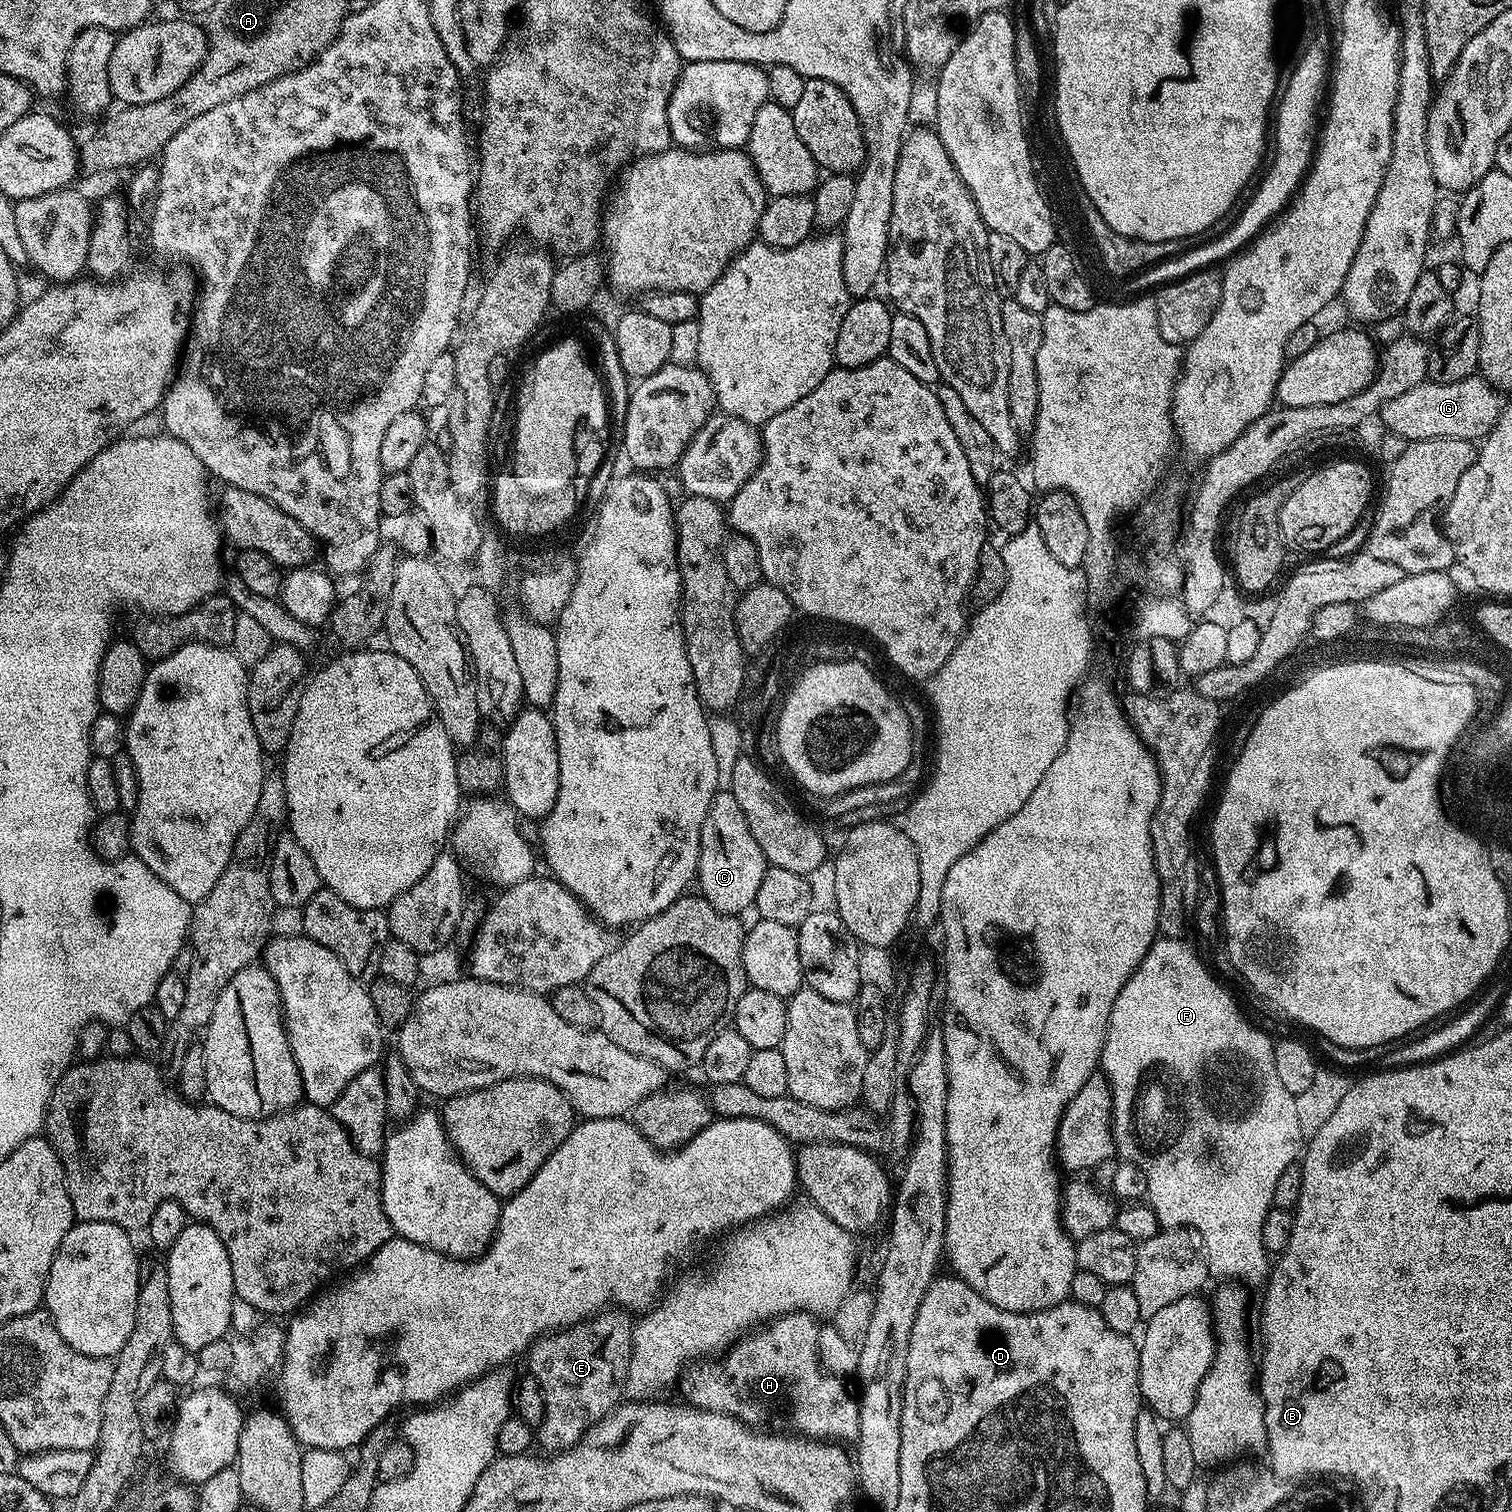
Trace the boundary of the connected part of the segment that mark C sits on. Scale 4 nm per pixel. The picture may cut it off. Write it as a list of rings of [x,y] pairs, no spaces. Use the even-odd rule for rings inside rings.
[[[717,791],[716,797],[710,802],[710,810],[706,810],[706,822],[702,822],[696,867],[699,895],[710,902],[714,910],[731,916],[744,914],[747,908],[749,911],[755,905],[758,886],[762,886],[764,871],[769,866],[762,854],[762,846],[758,846],[754,834],[750,834],[750,826],[746,826],[746,814],[742,814],[738,798],[734,798],[732,791]]]

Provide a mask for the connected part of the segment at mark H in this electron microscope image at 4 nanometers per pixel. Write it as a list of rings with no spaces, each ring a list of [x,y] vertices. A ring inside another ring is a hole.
[[[791,1312],[785,1316],[777,1316],[776,1319],[767,1321],[763,1326],[743,1335],[727,1352],[723,1353],[720,1368],[716,1364],[708,1362],[692,1362],[685,1367],[679,1381],[678,1389],[685,1401],[693,1408],[705,1408],[711,1412],[721,1412],[730,1414],[738,1418],[743,1424],[748,1424],[751,1428],[757,1430],[767,1430],[773,1434],[795,1434],[797,1436],[806,1436],[809,1440],[823,1440],[825,1442],[855,1442],[858,1438],[858,1410],[860,1409],[859,1399],[850,1389],[844,1385],[845,1381],[841,1377],[831,1373],[820,1362],[820,1330],[821,1325],[817,1317],[811,1312]]]

